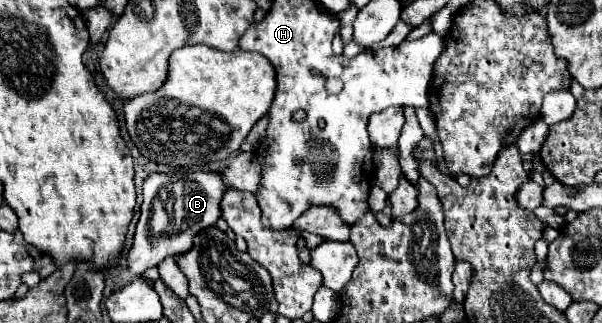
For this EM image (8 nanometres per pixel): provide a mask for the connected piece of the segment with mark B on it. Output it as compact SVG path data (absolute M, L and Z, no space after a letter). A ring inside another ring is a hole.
M175 169L169 173L153 173L143 183L143 203L141 203L141 217L135 229L133 247L129 249L129 269L133 273L143 273L149 267L159 265L165 257L183 255L193 247L193 239L203 229L215 227L221 219L221 199L229 187L225 185L221 173L211 171L189 171L189 169ZM155 211L167 211L165 227L153 229L153 215Z

